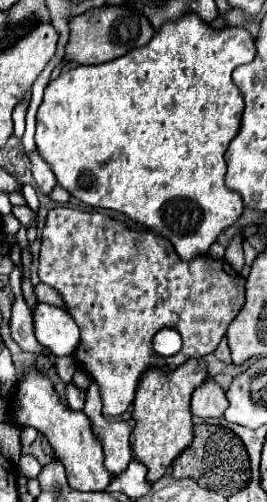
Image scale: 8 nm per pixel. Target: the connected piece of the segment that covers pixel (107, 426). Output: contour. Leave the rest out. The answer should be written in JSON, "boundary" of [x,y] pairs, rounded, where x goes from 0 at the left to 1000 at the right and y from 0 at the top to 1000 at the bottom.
{"boundary":[[[348,761],[330,773],[330,793],[311,821],[345,841],[352,869],[390,892],[390,924],[419,948],[442,948],[487,924],[487,861],[502,837],[404,837],[378,817],[378,791],[367,769]]]}

